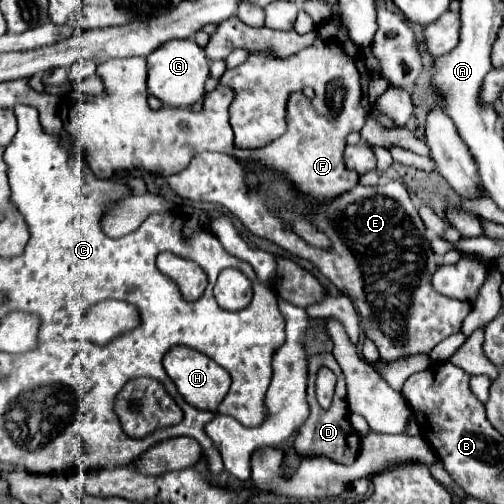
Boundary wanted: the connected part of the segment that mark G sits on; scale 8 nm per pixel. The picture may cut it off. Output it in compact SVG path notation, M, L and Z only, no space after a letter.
M175 39L161 45L151 57L147 57L147 85L151 95L161 103L173 107L191 107L203 97L203 85L209 77L209 63L205 51L193 39Z

